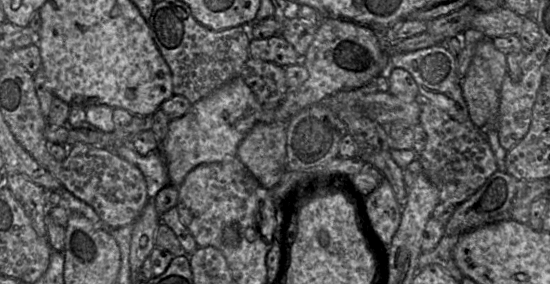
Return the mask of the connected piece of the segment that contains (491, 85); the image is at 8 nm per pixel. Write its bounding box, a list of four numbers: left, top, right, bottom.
[461,39,506,128]

